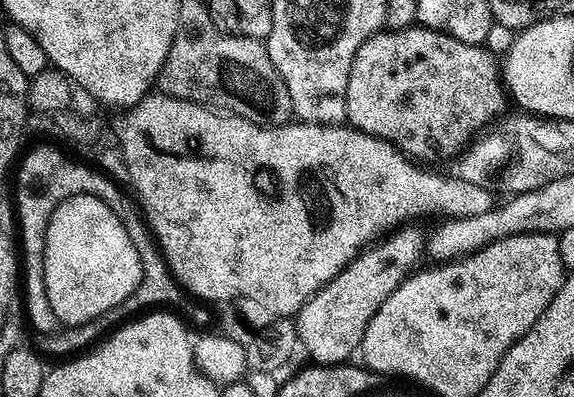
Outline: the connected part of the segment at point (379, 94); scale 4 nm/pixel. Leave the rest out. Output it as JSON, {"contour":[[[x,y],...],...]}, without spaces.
{"contour":[[[422,27],[380,31],[365,43],[361,43],[361,47],[353,59],[353,67],[349,71],[349,83],[347,84],[347,121],[350,128],[368,133],[370,137],[379,137],[382,141],[387,141],[396,149],[403,150],[404,153],[415,159],[419,159],[417,157],[435,157],[438,153],[453,155],[475,134],[478,134],[484,127],[490,126],[504,112],[504,110],[502,111],[503,101],[505,102],[505,91],[501,86],[501,73],[497,66],[496,54],[490,53],[483,45],[461,43],[461,39],[453,39],[444,33],[437,33],[432,29]]]}

